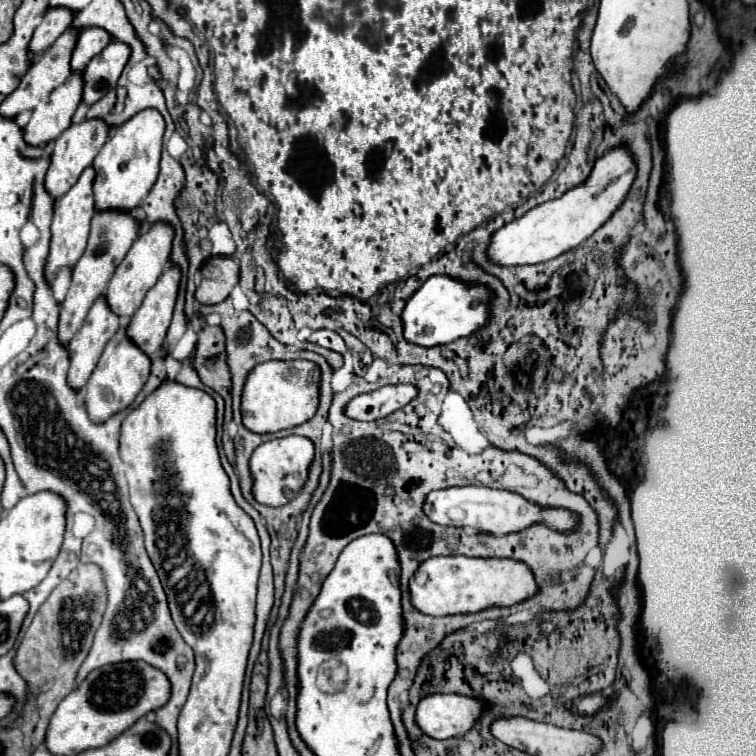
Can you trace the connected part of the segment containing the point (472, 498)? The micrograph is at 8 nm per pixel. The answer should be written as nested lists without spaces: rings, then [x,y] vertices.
[[[462,486],[462,488],[444,488],[428,494],[424,502],[426,516],[442,526],[470,526],[478,532],[488,534],[510,534],[526,530],[534,524],[544,524],[554,532],[572,534],[578,530],[580,516],[568,508],[550,508],[526,500],[524,496],[508,490],[494,490],[488,486]]]

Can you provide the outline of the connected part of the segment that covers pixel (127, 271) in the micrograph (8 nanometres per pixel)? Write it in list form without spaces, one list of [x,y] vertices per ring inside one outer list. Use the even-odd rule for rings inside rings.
[[[162,220],[150,224],[146,230],[140,232],[140,236],[128,250],[122,264],[116,268],[116,272],[108,284],[108,290],[106,290],[106,300],[118,316],[132,316],[138,310],[146,292],[156,284],[160,272],[164,270],[166,262],[170,260],[172,240],[174,240],[174,228]]]

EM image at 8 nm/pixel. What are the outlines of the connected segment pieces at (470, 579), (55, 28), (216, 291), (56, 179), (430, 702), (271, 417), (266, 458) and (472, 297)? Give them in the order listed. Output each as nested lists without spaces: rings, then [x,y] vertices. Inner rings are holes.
[[[440,556],[426,560],[416,576],[410,578],[412,604],[430,616],[474,614],[494,606],[514,606],[538,594],[538,584],[532,570],[514,558],[468,558]]]
[[[56,6],[56,8],[48,8],[42,24],[34,30],[32,42],[30,42],[30,52],[38,54],[40,50],[48,48],[74,20],[74,14],[66,8],[66,6]]]
[[[214,256],[202,268],[202,282],[196,290],[196,300],[200,304],[218,304],[230,296],[238,280],[238,260],[232,256]]]
[[[90,118],[90,120],[84,120],[80,124],[72,124],[68,130],[64,130],[56,138],[56,146],[54,146],[54,152],[52,152],[52,158],[50,158],[52,164],[50,164],[48,174],[46,174],[46,190],[56,200],[60,196],[64,196],[64,192],[68,192],[68,188],[72,188],[76,184],[82,170],[92,164],[96,152],[108,140],[108,134],[110,134],[110,126],[102,118]]]
[[[432,694],[420,700],[416,722],[424,734],[444,740],[464,736],[484,714],[488,702],[462,694]]]
[[[270,360],[258,364],[244,386],[242,420],[252,432],[280,432],[308,422],[320,404],[320,366],[308,360]]]
[[[284,436],[260,444],[250,458],[250,470],[254,474],[254,498],[266,506],[284,506],[290,500],[286,490],[296,496],[304,488],[312,464],[314,442],[304,436]]]
[[[436,274],[428,278],[408,300],[402,312],[404,338],[412,344],[430,348],[450,344],[464,336],[472,336],[490,322],[492,296],[492,288],[482,282],[466,282],[448,274]]]

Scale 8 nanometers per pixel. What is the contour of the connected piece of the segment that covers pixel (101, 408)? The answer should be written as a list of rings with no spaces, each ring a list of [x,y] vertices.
[[[122,326],[110,338],[110,342],[106,344],[96,370],[92,372],[92,376],[88,378],[88,382],[84,386],[86,410],[88,410],[90,420],[104,422],[108,416],[112,416],[118,410],[132,404],[136,394],[146,384],[148,372],[150,372],[150,356],[142,348],[136,348],[136,344],[132,344],[132,340],[130,340],[130,336],[126,332],[126,326]]]

